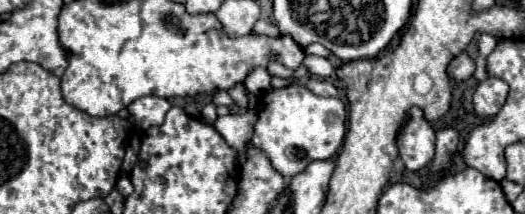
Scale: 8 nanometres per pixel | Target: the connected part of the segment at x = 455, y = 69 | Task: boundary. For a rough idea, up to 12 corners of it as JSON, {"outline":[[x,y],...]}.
{"outline":[[457,54],[447,66],[453,80],[467,80],[475,62],[467,54]]}

